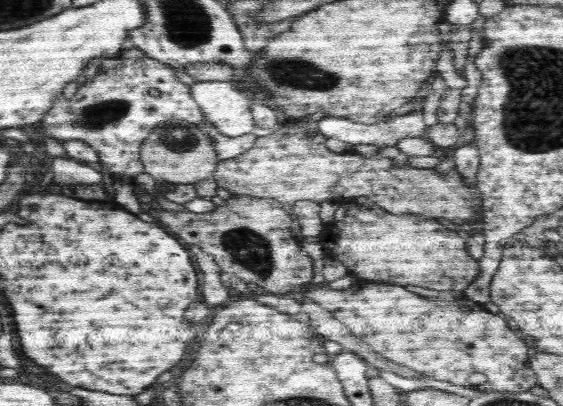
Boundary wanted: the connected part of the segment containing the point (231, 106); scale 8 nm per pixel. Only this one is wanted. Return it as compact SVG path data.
M197 81L190 85L192 98L201 108L208 122L211 122L224 136L244 136L254 130L249 93L239 88L236 82Z

